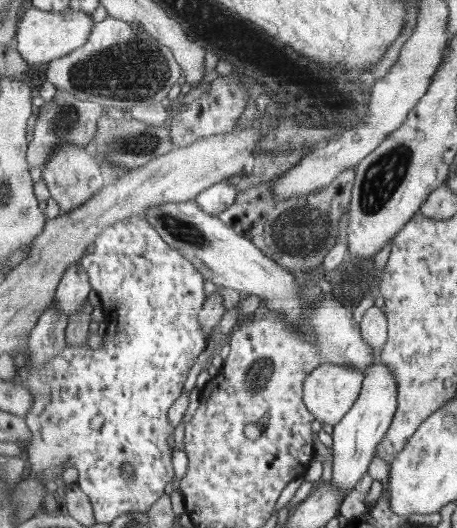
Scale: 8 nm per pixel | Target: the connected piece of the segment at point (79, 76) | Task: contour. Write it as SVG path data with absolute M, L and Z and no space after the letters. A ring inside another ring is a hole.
M107 16L97 19L93 32L89 35L89 40L85 45L63 58L48 63L46 81L53 84L56 89L69 92L78 99L89 94L89 96L109 96L115 100L142 100L145 102L145 98L155 96L161 90L171 88L175 82L179 82L182 68L177 66L178 62L175 62L171 52L138 26Z

